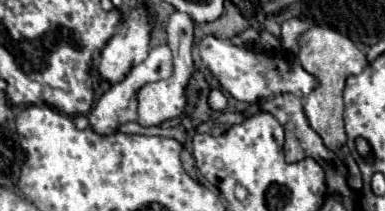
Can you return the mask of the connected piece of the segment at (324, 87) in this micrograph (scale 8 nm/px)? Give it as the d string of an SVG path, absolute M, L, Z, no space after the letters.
M313 26L307 32L303 32L303 36L299 38L299 62L305 70L313 70L315 76L319 78L319 88L315 88L307 100L305 100L305 116L311 124L311 128L323 138L325 146L333 152L337 152L347 166L353 170L349 176L349 182L355 190L359 190L359 170L355 160L349 156L347 150L347 134L345 134L345 124L343 124L343 88L345 88L345 80L353 74L359 74L365 66L367 66L367 58L365 54L343 34L339 34L337 30L329 28L329 26Z

